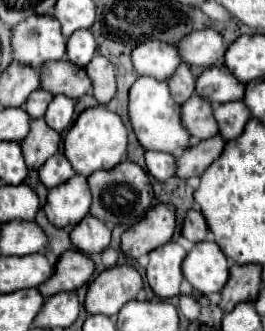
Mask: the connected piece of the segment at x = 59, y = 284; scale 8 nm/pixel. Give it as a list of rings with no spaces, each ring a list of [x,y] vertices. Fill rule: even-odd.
[[[74,249],[66,251],[64,255],[60,255],[52,277],[42,285],[38,285],[38,291],[44,297],[56,295],[60,291],[76,291],[88,283],[92,271],[94,271],[94,263],[88,255],[78,253]]]

